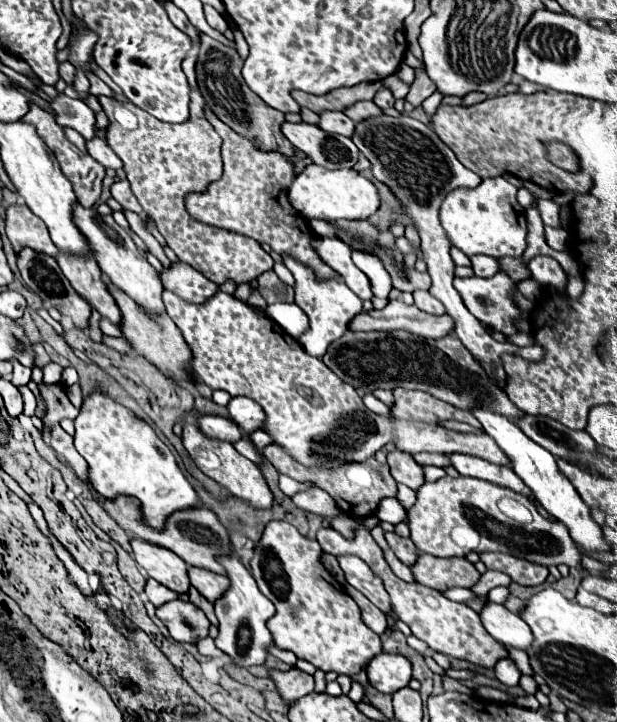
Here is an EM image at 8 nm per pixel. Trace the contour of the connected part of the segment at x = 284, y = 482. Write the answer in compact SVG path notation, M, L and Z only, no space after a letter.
M281 475L279 477L279 487L281 487L281 491L285 493L285 495L295 495L295 493L299 493L299 491L307 491L307 489L313 489L315 485L313 483L299 483L299 481L293 481L291 477L287 477L287 475Z

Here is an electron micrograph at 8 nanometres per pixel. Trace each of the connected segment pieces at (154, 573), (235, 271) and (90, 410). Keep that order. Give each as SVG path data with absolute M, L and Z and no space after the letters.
M131 539L131 547L133 559L141 569L147 571L149 577L159 583L165 583L177 593L185 593L189 589L187 563L179 555L161 545L153 545L141 539Z
M197 90L191 92L189 119L177 125L163 123L129 101L117 101L101 95L99 103L109 117L107 143L123 161L123 169L139 205L157 225L157 231L165 237L167 245L181 261L201 271L217 285L225 283L227 279L245 283L257 279L263 271L273 267L271 255L255 239L193 221L185 211L183 197L191 191L205 189L209 181L215 181L223 173L221 137L203 117L205 101L201 93Z
M99 389L91 391L83 399L81 411L75 419L75 447L89 463L89 481L91 481L91 485L103 497L117 497L117 495L137 497L141 501L141 511L143 511L145 521L155 529L163 527L163 521L169 513L173 513L177 509L185 509L185 507L195 507L197 501L199 501L191 483L185 479L185 475L177 467L175 455L157 437L153 427L149 423L145 423L143 419L139 419L131 409L119 405L117 401L113 401L109 395L105 395Z

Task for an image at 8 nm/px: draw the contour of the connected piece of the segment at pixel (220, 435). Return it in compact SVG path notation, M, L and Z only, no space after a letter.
M199 415L197 425L207 437L213 437L213 439L219 439L219 441L235 443L235 441L241 439L239 427L235 423L231 423L229 419L221 417L221 415Z

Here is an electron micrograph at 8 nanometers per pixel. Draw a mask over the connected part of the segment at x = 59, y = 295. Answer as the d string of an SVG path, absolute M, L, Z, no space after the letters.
M23 247L19 253L17 253L17 267L21 271L21 279L25 281L25 285L37 293L43 303L49 303L53 305L61 315L69 317L73 321L73 325L81 331L89 331L89 317L91 317L91 307L87 305L87 301L77 295L73 291L73 287L69 285L67 277L61 273L61 267L57 265L57 259L55 257L49 257L45 253L37 253L33 251L31 247Z

